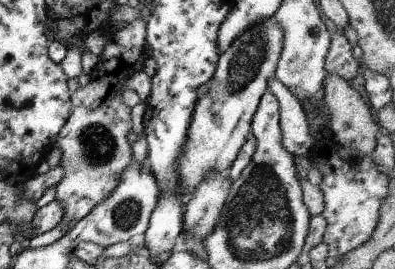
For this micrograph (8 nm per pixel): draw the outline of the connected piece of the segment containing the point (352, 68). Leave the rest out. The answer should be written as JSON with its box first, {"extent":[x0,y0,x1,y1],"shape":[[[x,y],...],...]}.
{"extent":[324,30,360,83],"shape":[[[337,30],[330,37],[330,45],[324,57],[325,75],[338,75],[346,83],[360,73],[357,61],[352,57],[352,50],[344,37],[342,30]]]}

